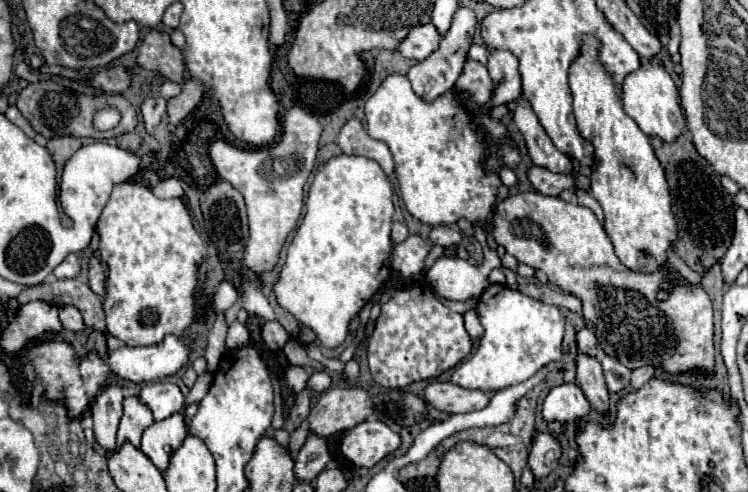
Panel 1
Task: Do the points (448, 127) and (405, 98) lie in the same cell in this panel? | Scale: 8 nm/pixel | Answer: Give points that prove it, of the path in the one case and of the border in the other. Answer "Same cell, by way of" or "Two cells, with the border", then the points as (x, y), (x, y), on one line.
Same cell, by way of (438, 120)

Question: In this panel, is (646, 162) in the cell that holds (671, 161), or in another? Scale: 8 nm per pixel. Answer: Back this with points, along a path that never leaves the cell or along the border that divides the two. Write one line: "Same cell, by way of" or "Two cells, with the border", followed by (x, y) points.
Two cells, with the border (651, 138), (652, 147), (664, 168), (666, 181), (672, 196), (672, 213), (676, 220), (678, 234), (678, 238), (674, 241)

